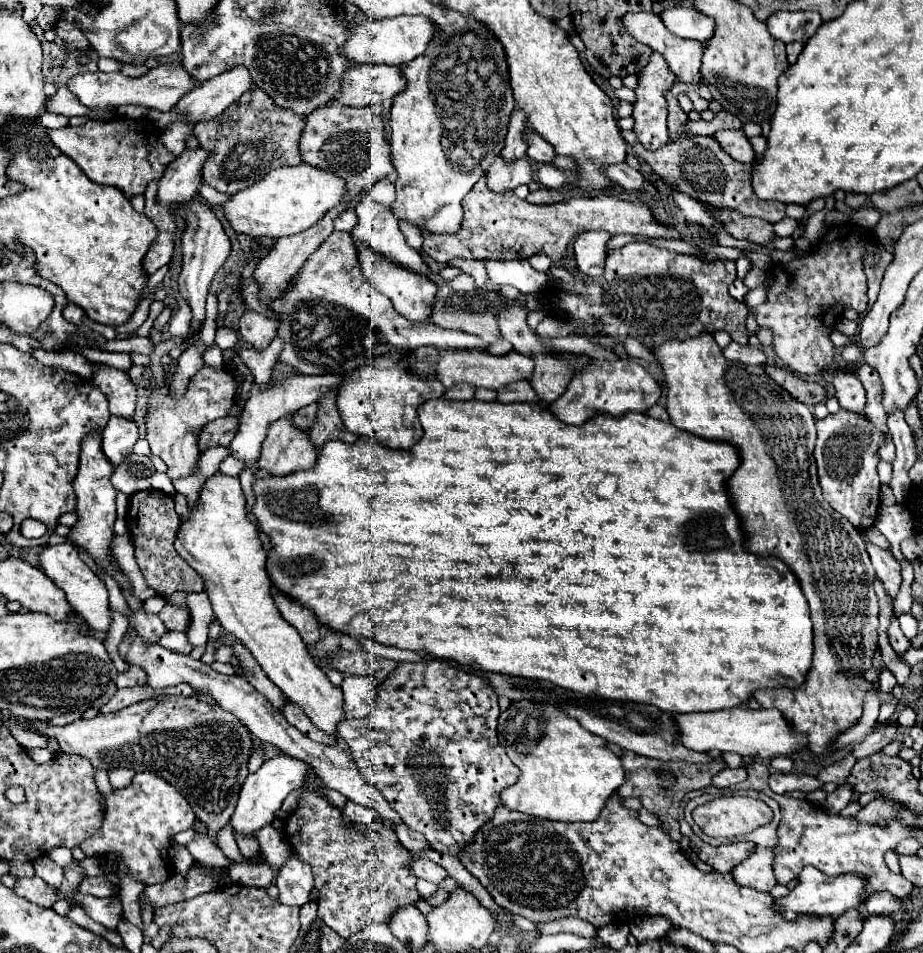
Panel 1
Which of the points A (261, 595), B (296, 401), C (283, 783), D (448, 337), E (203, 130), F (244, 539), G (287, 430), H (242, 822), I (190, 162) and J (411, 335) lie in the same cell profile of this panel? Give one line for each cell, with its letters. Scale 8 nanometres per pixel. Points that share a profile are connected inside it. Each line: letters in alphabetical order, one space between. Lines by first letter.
A F
B
C H
D J
E
G
I

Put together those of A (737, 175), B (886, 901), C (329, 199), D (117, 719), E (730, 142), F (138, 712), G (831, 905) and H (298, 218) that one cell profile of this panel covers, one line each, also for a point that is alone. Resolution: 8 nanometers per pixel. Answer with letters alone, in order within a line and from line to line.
A
B
C H
D F
E
G

